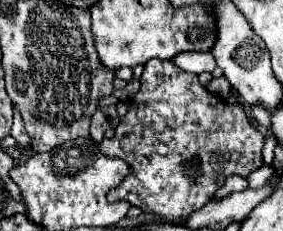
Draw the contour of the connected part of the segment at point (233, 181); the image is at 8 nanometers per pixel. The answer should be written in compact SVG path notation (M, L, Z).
M229 175L229 179L225 179L225 185L217 191L215 199L227 197L227 195L231 195L235 191L243 191L243 189L247 189L247 179L241 175Z

